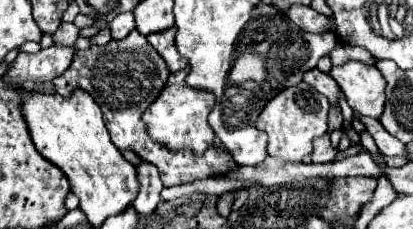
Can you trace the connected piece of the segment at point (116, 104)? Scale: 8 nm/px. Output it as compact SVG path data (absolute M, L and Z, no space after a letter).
M133 30L123 40L111 40L105 46L91 46L87 50L79 50L71 66L61 76L57 76L53 84L57 88L57 94L61 96L71 96L73 90L89 92L103 112L103 120L107 124L113 144L119 150L133 150L141 160L147 160L149 164L157 166L163 186L215 178L215 176L223 176L225 172L229 174L237 170L239 166L233 162L229 152L225 152L219 146L211 146L205 150L203 156L197 156L191 150L173 152L149 138L147 126L141 116L149 108L149 104L153 104L155 96L161 94L167 82L167 76L169 76L169 68L165 60L159 56L159 52L147 42L147 38L139 30Z

